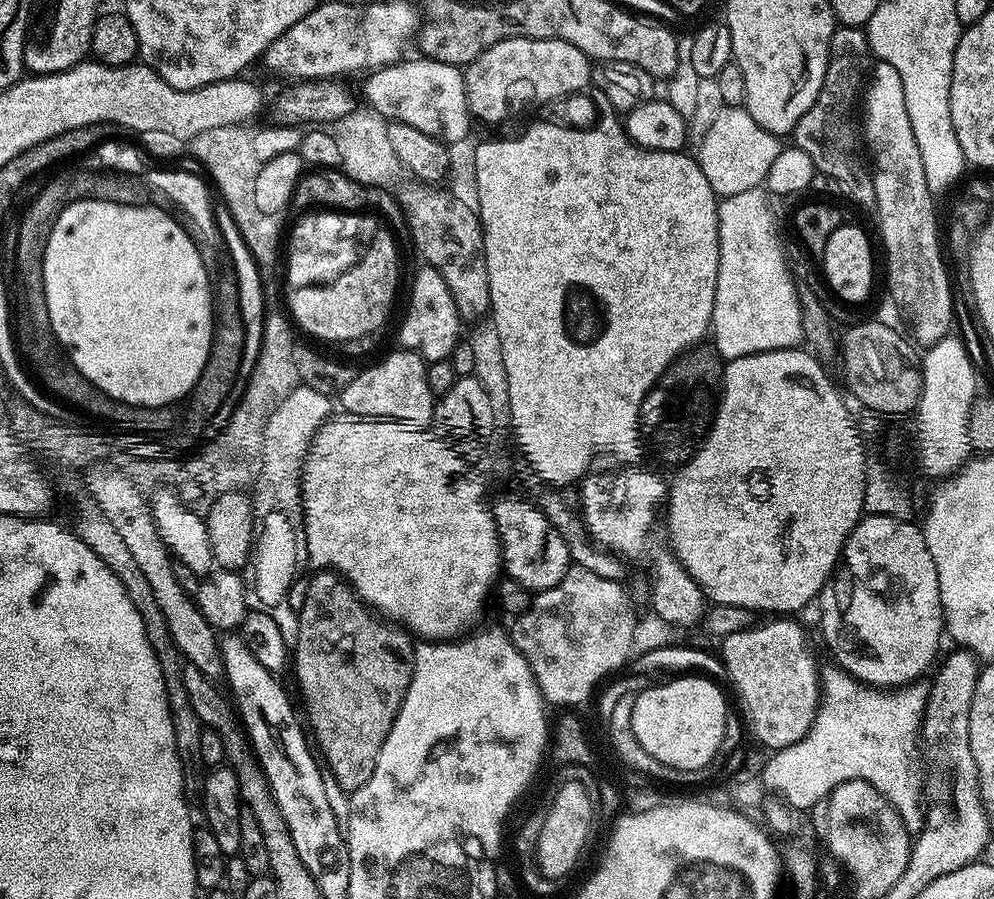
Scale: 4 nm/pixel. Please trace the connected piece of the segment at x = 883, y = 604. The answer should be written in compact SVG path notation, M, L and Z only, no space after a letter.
M865 515L854 526L844 544L844 552L840 556L840 563L836 565L832 579L824 585L824 591L818 597L820 604L820 628L824 631L824 640L832 651L832 656L837 665L845 672L863 681L864 684L875 684L877 687L888 688L902 684L913 683L925 675L928 667L933 667L932 659L940 648L940 635L945 635L944 611L942 610L942 594L938 590L938 570L934 570L934 558L930 558L930 550L926 550L926 538L919 523L911 524L908 518L899 516Z

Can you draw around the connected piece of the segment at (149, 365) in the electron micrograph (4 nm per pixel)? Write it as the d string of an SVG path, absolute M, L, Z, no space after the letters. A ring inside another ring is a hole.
M83 199L74 201L56 226L52 243L46 248L45 270L48 272L48 304L52 304L52 320L56 320L56 332L60 332L61 341L72 348L72 356L76 356L76 364L100 384L100 388L108 388L113 398L120 396L124 400L136 400L136 406L162 408L180 402L180 392L196 380L196 372L200 372L200 364L204 364L204 352L208 352L208 298L203 286L203 269L196 260L196 252L192 252L192 244L168 220L168 216L160 216L160 212L140 212L140 208L112 208L112 204L88 204Z

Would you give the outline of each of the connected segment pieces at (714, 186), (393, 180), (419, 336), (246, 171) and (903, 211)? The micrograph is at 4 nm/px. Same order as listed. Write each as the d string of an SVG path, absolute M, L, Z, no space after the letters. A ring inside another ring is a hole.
M724 106L719 109L708 134L696 149L696 157L711 189L717 197L723 198L761 187L781 147L779 137L760 127L746 108Z
M360 104L350 114L333 121L330 131L343 156L341 171L364 185L394 192L402 186L400 184L404 178L400 172L404 167L389 143L386 128L387 120L384 116L378 114L369 104Z
M420 266L412 280L412 293L408 296L408 313L400 324L399 347L417 352L426 362L447 360L456 349L456 345L461 343L460 327L462 321L450 294L450 286L446 286L438 269Z
M245 125L234 127L214 127L198 134L193 140L187 141L189 148L204 163L229 210L232 222L241 234L243 242L254 257L262 281L266 284L274 274L278 258L282 256L284 242L284 224L290 210L289 204L280 204L279 208L262 212L255 202L255 179L258 176L259 161L250 159L253 131Z
M877 61L871 67L862 96L862 127L867 131L876 154L871 161L876 200L874 212L878 214L880 236L886 252L886 284L909 328L911 339L917 345L929 348L951 333L954 288L944 264L935 197L926 182L922 154L911 129L902 89L898 70L890 63Z

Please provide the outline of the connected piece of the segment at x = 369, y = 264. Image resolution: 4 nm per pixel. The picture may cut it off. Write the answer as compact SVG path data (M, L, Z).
M389 231L377 239L377 245L368 252L368 260L364 260L361 268L353 269L344 280L336 280L332 288L316 288L316 292L286 296L286 308L301 333L309 332L320 340L341 342L383 329L392 312L399 284L400 256L396 253L395 235Z

